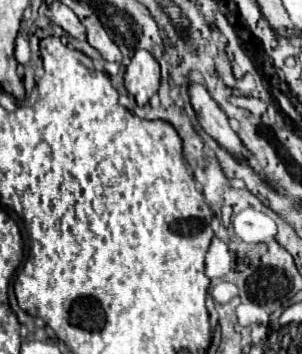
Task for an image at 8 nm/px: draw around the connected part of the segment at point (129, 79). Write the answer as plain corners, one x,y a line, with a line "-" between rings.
134,52
132,62
126,68
124,82
128,92
136,98
138,106
144,106
160,86
160,64
150,52

